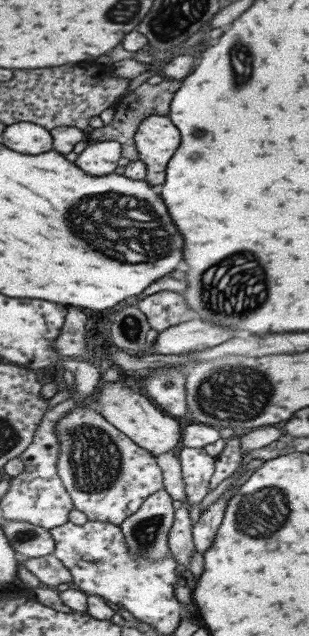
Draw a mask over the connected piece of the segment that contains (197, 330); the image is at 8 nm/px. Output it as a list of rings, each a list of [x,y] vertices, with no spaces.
[[[193,318],[175,324],[158,333],[153,342],[154,354],[184,354],[190,351],[212,348],[232,336],[232,330],[212,326],[208,321]]]

